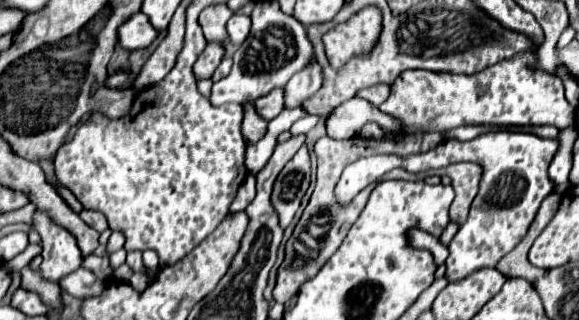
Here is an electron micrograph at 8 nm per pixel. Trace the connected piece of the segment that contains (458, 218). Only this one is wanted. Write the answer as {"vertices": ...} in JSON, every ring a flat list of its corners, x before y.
{"vertices":[[463,162,445,170,437,170,437,174,447,174,451,178,451,186,455,190,455,200,451,204,451,222,463,224,467,220,469,204,479,190,481,168,475,163]]}

